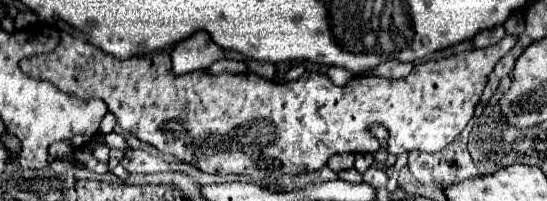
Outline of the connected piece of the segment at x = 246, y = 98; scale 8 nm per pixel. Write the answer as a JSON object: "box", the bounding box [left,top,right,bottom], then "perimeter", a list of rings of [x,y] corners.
{"box":[19,32,517,182],"perimeter":[[[61,32],[61,42],[53,52],[23,58],[19,66],[27,76],[35,80],[47,80],[69,96],[81,100],[101,98],[125,132],[133,134],[145,144],[155,146],[163,154],[171,154],[177,160],[195,166],[205,174],[243,174],[257,182],[275,182],[283,174],[317,172],[333,154],[377,152],[379,140],[371,134],[373,124],[383,124],[389,130],[387,144],[391,146],[391,154],[411,150],[437,152],[445,148],[471,120],[489,72],[495,68],[497,60],[501,60],[501,56],[513,48],[515,42],[517,36],[505,36],[501,42],[487,48],[417,64],[411,74],[401,80],[359,76],[349,80],[345,86],[335,86],[327,74],[317,71],[305,72],[299,80],[291,82],[271,82],[253,72],[209,74],[207,70],[197,70],[177,76],[171,70],[171,56],[167,52],[119,60],[67,32]]]}

